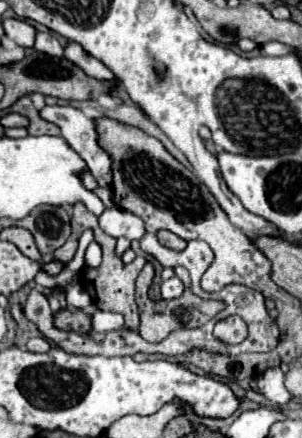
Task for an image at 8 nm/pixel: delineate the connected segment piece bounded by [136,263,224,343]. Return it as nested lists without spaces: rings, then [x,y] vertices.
[[[146,263],[144,269],[142,269],[142,273],[136,279],[136,303],[138,303],[138,309],[140,309],[140,335],[146,341],[156,343],[156,341],[168,337],[172,331],[182,329],[182,327],[186,327],[186,329],[200,327],[200,325],[208,323],[212,317],[216,317],[224,309],[224,303],[220,303],[220,301],[206,301],[206,299],[200,299],[198,295],[194,295],[192,289],[190,289],[190,285],[186,285],[184,295],[180,295],[178,299],[154,303],[154,301],[148,299],[150,277],[152,277],[152,263]]]

